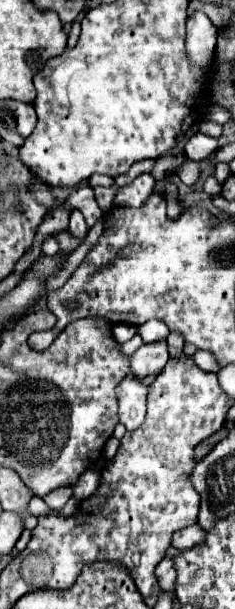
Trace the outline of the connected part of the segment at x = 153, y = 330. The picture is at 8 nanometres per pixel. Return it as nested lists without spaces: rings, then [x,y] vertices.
[[[152,319],[152,321],[144,323],[144,325],[140,325],[140,327],[138,327],[138,333],[142,335],[142,339],[144,339],[146,343],[152,343],[152,341],[162,341],[162,339],[166,339],[168,333],[170,333],[170,329],[166,327],[164,321]]]

